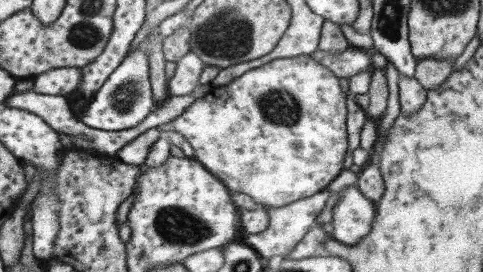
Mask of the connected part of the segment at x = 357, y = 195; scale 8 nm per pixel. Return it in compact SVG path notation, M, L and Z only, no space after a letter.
M356 186L341 192L333 209L331 236L345 244L360 244L373 230L378 208Z

